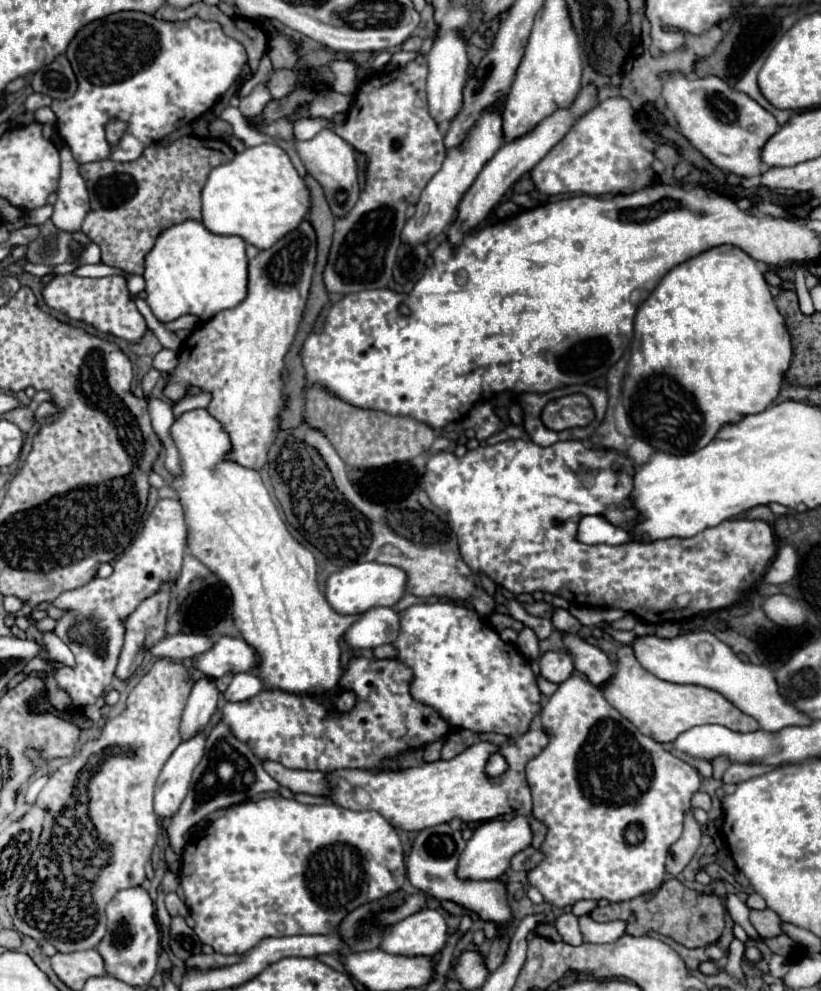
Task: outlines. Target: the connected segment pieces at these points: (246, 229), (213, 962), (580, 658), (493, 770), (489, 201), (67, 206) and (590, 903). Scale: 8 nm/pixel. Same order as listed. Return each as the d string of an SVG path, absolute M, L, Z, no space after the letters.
M260 144L238 152L230 162L214 168L202 188L202 224L212 234L240 236L260 250L270 248L296 228L308 208L308 188L278 144Z
M196 954L190 960L186 960L188 968L198 968L198 970L208 970L208 968L216 968L216 966L224 966L224 964L236 964L236 960L240 960L240 956L226 956L226 954Z
M564 634L562 642L574 660L574 668L586 674L594 686L604 684L604 680L612 676L614 666L608 662L608 656L598 646L588 644L578 634Z
M492 752L488 762L486 762L486 774L494 778L494 776L502 776L506 770L508 770L506 758L500 752Z
M586 84L586 86L580 88L578 96L574 98L574 102L572 102L568 108L558 108L554 114L550 114L548 118L544 118L544 120L542 120L534 130L530 130L528 134L524 134L524 136L520 136L520 138L516 138L516 140L512 140L512 142L504 142L504 146L502 146L502 148L494 154L494 158L486 164L486 170L482 170L482 172L478 174L476 182L470 186L470 192L464 194L464 198L462 198L462 202L460 202L460 206L458 206L458 210L460 210L458 220L456 220L456 224L452 224L452 226L448 228L448 232L446 232L448 240L460 240L460 236L462 236L464 232L468 232L470 228L478 226L478 224L488 216L488 212L502 200L502 196L506 194L506 190L512 188L512 184L514 184L516 180L520 180L526 172L530 172L530 170L550 152L550 148L556 146L556 144L568 134L568 130L574 126L574 122L576 122L580 116L584 116L590 108L594 108L594 106L598 104L598 98L596 98L596 96L598 96L598 88L592 86L592 84Z
M60 150L60 156L62 174L58 182L58 198L52 212L52 222L60 230L76 232L88 214L88 190L70 150Z
M580 900L578 904L572 906L572 912L575 915L586 915L591 913L598 905L598 901L595 900Z

